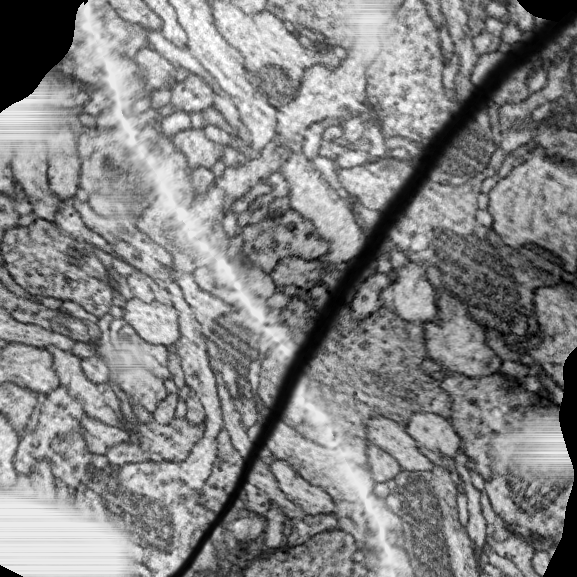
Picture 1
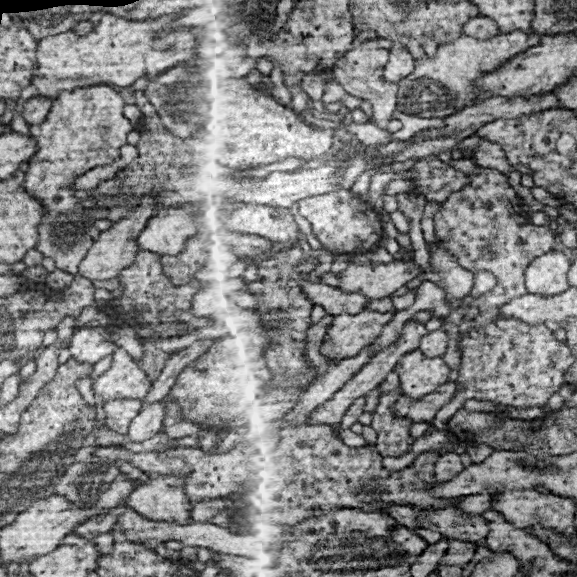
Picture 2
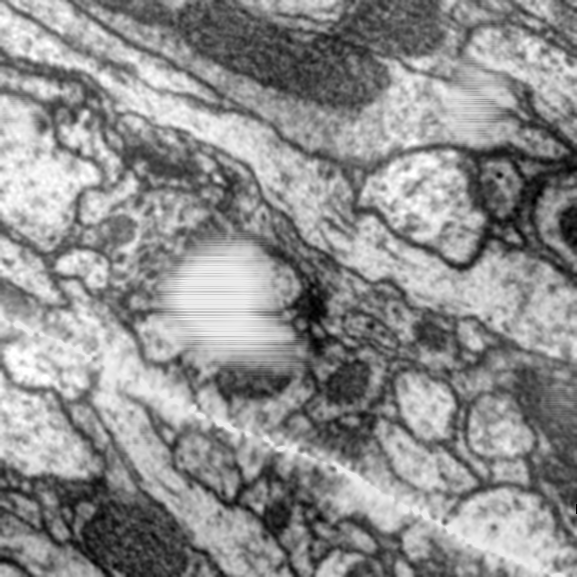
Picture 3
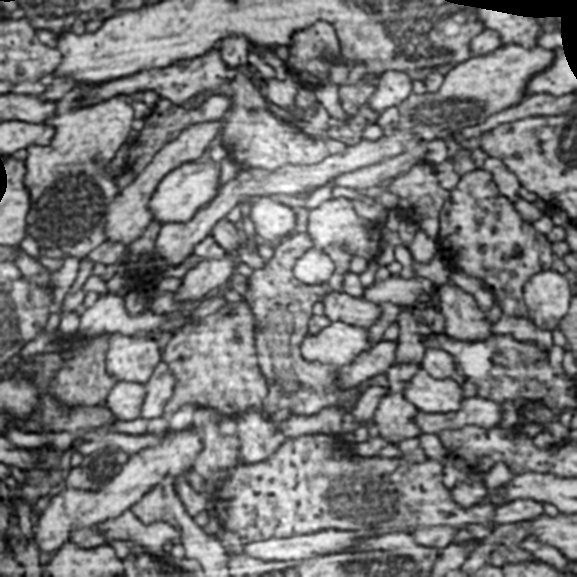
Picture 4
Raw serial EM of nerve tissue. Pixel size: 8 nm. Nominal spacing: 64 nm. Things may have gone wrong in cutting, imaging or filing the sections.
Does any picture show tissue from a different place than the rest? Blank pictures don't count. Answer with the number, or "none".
3

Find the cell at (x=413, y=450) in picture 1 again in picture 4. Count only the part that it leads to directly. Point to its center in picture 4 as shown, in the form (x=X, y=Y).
(x=132, y=359)

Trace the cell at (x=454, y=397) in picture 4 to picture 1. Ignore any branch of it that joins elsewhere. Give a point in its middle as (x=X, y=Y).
(x=151, y=324)

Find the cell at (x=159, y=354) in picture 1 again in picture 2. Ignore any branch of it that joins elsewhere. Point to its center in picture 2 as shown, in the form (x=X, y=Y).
(x=418, y=411)

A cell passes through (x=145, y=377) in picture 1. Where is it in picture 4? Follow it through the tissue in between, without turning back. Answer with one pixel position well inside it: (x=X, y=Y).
(x=395, y=418)

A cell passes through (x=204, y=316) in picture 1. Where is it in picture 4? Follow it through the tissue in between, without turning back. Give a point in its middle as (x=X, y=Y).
(x=340, y=344)

